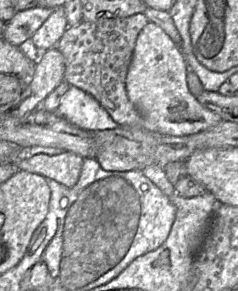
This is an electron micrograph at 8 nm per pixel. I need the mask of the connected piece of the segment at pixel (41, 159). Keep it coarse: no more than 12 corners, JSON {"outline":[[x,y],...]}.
{"outline":[[71,151],[18,159],[18,170],[70,188],[83,159]]}

